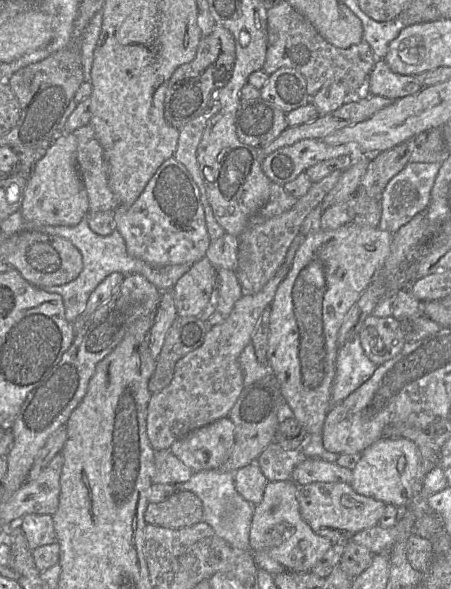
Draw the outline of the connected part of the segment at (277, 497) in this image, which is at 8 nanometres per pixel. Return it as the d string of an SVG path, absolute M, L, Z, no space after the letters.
M291 480L268 482L262 500L255 505L250 528L249 549L265 552L280 563L285 571L311 571L333 542L316 534L300 514L297 500L298 485Z

